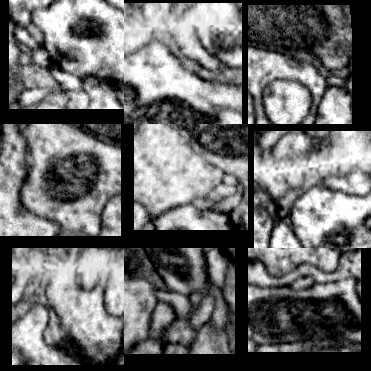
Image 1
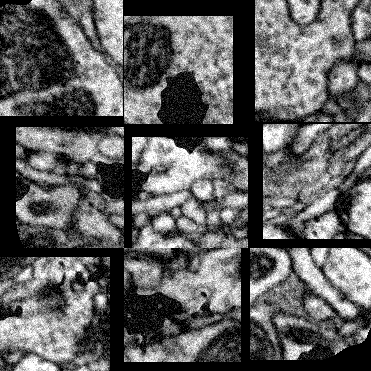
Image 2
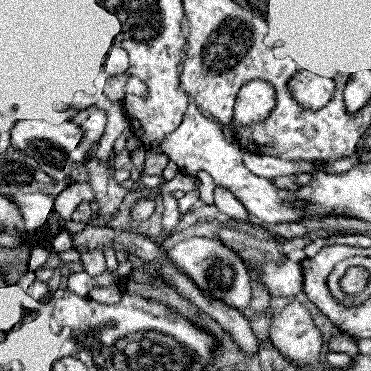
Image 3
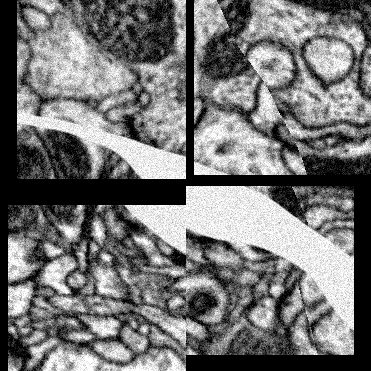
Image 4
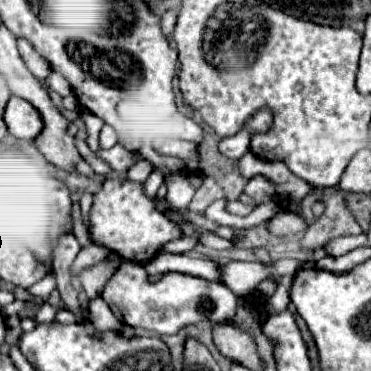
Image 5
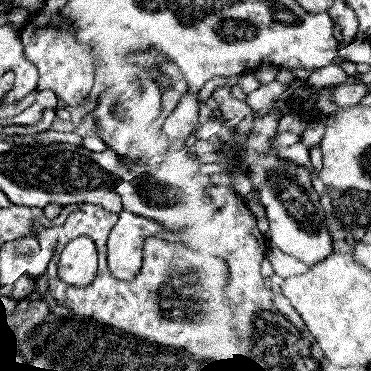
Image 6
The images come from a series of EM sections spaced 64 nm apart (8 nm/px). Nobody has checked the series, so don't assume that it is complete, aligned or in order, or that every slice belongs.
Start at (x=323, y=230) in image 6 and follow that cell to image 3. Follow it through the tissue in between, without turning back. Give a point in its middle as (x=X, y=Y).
(x=51, y=143)

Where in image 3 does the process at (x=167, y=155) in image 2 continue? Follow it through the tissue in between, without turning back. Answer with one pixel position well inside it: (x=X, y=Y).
(x=197, y=144)

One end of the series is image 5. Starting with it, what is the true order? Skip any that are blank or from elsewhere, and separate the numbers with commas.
5, 2, 3, 4, 1, 6

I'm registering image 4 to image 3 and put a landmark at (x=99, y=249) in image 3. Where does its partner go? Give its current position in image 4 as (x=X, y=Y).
(x=106, y=314)

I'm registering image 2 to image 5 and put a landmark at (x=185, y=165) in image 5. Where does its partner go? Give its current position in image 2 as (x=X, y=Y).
(x=183, y=181)

